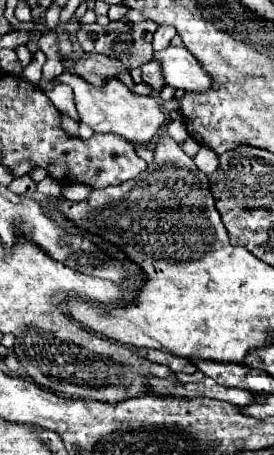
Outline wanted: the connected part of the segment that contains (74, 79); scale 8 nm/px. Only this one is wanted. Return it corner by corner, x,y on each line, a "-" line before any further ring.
63,73
61,77
57,77
57,81
59,83
67,83
73,89
75,105
77,105
77,111
79,111
79,119
81,119
81,123
87,123
93,131
119,135
119,137
127,139
133,145
135,143
137,145
149,145
149,141
157,135
157,131
167,121
167,115
163,113
165,109
161,107
161,103
157,99
153,99
151,95
141,97
141,95
133,93
119,79
111,79
103,87
93,87
91,83
87,83
85,79
81,79
77,75

